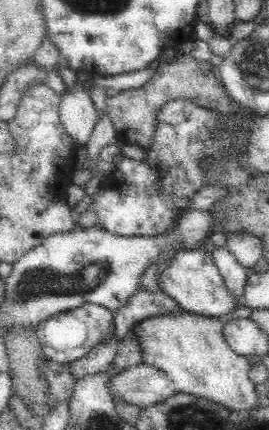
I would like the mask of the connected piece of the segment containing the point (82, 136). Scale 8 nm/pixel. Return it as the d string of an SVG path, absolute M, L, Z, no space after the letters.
M67 88L59 102L59 117L74 143L87 142L95 127L99 114L94 109L90 91L86 88Z

